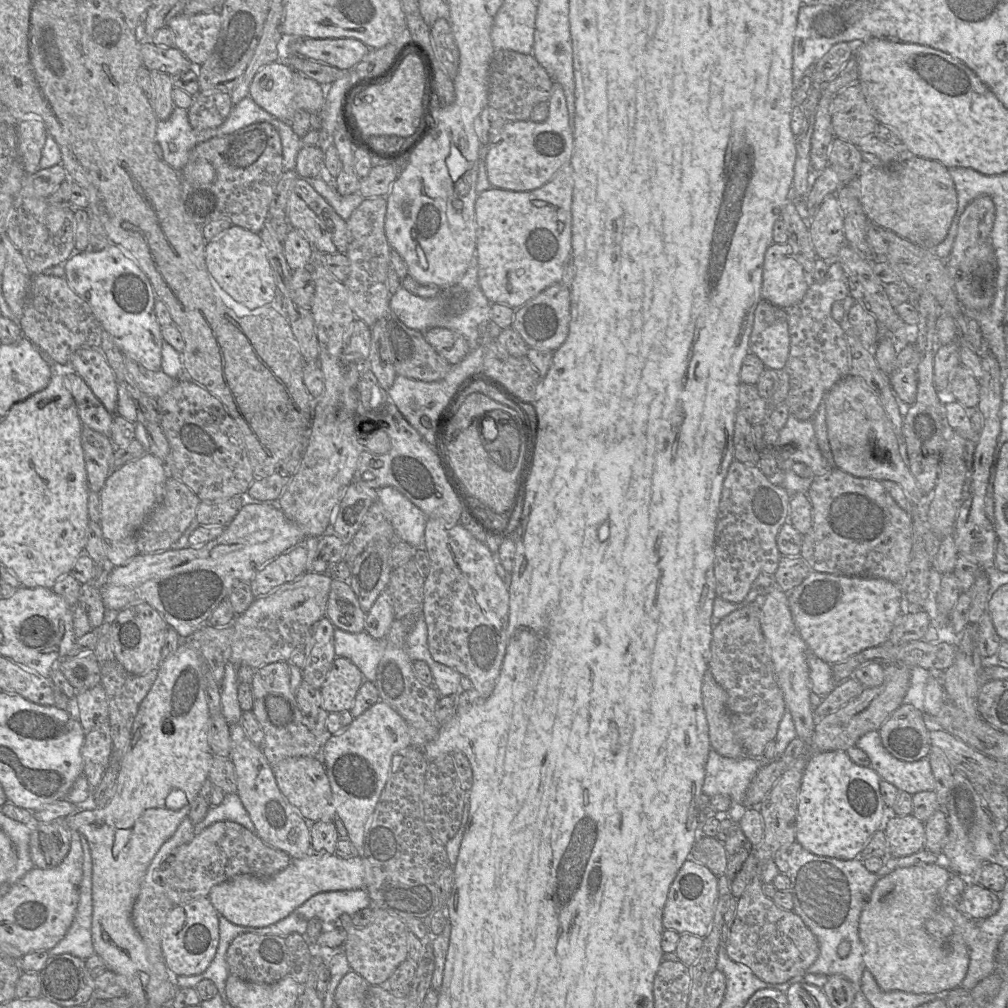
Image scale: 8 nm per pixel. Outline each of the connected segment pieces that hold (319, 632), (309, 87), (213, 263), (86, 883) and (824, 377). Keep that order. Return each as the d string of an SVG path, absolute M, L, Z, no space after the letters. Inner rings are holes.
M322 617L312 631L311 647L306 654L302 679L316 689L320 689L325 681L334 659L334 625L326 617Z
M278 60L267 64L255 74L248 95L275 118L291 123L298 110L308 111L312 115L321 112L326 102L326 87Z
M231 225L220 236L207 241L205 258L215 290L225 290L235 301L250 310L275 304L278 288L267 251L259 233Z
M80 834L83 874L76 913L65 936L49 951L49 956L71 954L86 960L95 954L92 943L92 857L87 838Z
M838 260L829 262L826 278L822 282L811 281L804 297L794 306L787 309L790 334L790 350L783 369L789 375L790 391L785 403L791 414L799 420L812 420L817 408L826 393L841 379L850 375L851 356L846 339L846 333L841 325L831 315L835 302L843 301L850 296L848 279L842 264Z

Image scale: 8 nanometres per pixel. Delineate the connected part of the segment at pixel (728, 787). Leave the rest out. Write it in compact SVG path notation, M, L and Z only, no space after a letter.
M711 748L706 762L702 793L710 797L726 795L734 804L743 804L752 779L767 762L769 761L750 756L727 758Z

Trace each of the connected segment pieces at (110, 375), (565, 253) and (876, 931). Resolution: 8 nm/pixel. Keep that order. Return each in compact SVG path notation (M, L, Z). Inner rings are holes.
M91 347L77 349L70 356L68 368L63 370L73 370L80 375L105 408L111 413L116 413L118 403L118 381L113 369L100 349Z
M570 163L560 168L557 173L543 186L531 191L510 191L496 187L478 194L475 202L475 221L476 221L476 262L478 267L479 287L492 304L505 304L514 310L525 305L540 292L549 286L559 283L563 270L568 262L572 260L572 235L573 235L573 170Z
M938 863L898 868L881 877L874 885L859 918L859 937L864 947L866 969L885 992L903 991L915 994L945 994L961 986L970 961L970 950L964 943L940 943L928 934L925 921L938 909L938 900L953 872Z

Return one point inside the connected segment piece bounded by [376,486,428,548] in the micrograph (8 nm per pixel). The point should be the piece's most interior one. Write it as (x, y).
(409, 521)

